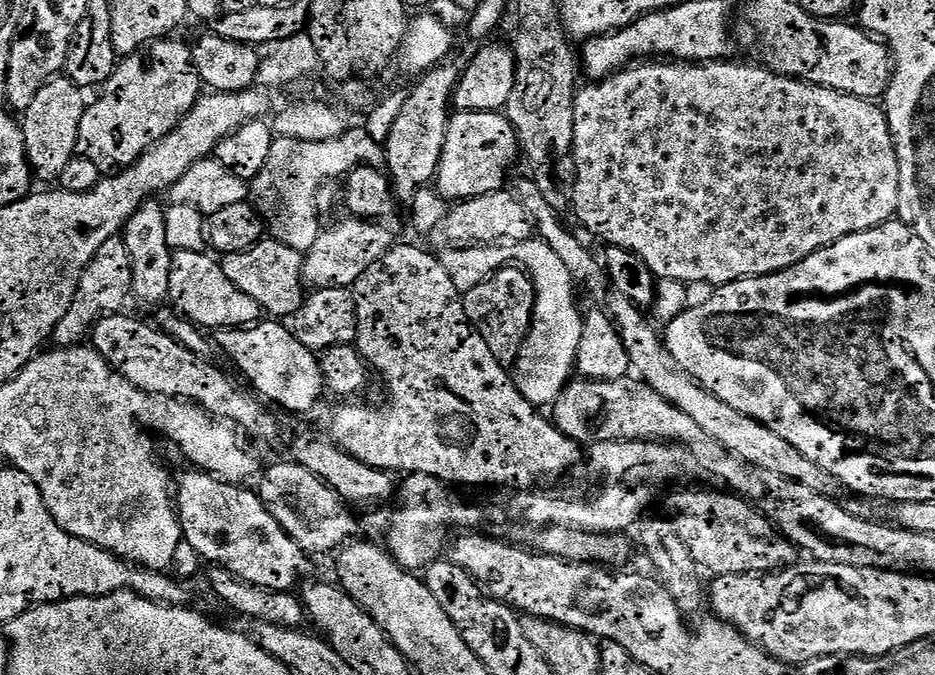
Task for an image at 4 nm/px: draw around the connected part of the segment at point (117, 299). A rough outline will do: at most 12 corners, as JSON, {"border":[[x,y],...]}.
{"border":[[124,237],[95,252],[52,338],[84,337],[133,297]]}

